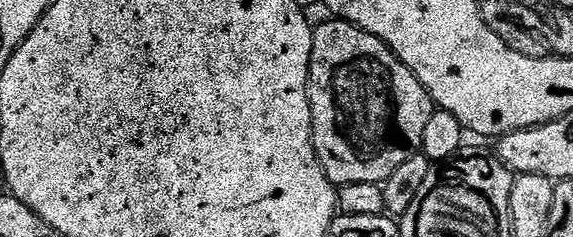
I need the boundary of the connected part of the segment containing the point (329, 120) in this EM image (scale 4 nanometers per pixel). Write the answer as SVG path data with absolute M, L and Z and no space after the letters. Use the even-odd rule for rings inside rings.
M328 19L313 30L307 95L313 120L313 146L319 163L334 186L347 183L381 185L407 159L419 153L423 131L435 108L431 95L419 79L375 35L346 21Z

